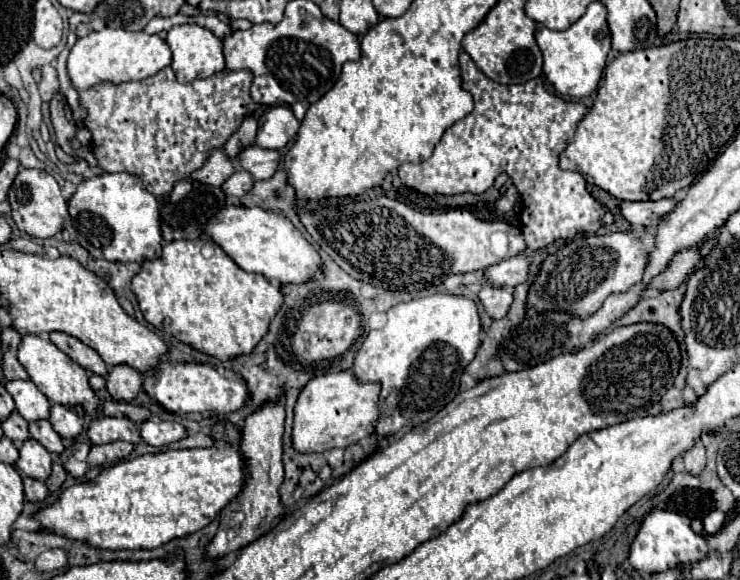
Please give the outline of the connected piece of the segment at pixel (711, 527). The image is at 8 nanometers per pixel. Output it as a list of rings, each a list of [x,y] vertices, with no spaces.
[[[712,509],[704,519],[702,519],[702,525],[704,525],[704,533],[706,535],[714,535],[720,531],[720,527],[724,525],[724,511],[720,509]]]

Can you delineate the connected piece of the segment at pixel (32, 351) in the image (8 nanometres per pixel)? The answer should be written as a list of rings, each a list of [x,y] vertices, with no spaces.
[[[24,335],[18,349],[18,361],[24,365],[34,385],[50,399],[50,403],[58,403],[64,407],[80,405],[90,419],[94,419],[100,413],[100,399],[96,391],[90,387],[88,373],[78,363],[74,363],[66,353],[54,347],[54,343],[44,341],[38,335]]]

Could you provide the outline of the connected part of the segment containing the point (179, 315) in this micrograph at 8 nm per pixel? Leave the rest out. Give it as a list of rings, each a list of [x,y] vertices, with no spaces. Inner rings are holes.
[[[182,239],[172,241],[166,245],[166,253],[162,253],[156,261],[144,261],[142,271],[132,279],[132,289],[136,293],[140,311],[144,313],[144,319],[150,321],[156,329],[166,331],[168,335],[174,335],[178,341],[190,345],[192,349],[212,355],[220,361],[238,357],[238,355],[250,355],[254,347],[260,343],[260,339],[268,333],[270,321],[276,317],[280,307],[284,305],[282,289],[274,283],[270,283],[266,277],[256,273],[246,273],[240,269],[224,251],[220,245],[216,245],[212,239]]]

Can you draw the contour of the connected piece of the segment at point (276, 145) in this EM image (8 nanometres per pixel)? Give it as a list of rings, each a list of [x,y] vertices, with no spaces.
[[[272,107],[260,121],[256,145],[262,149],[282,149],[296,137],[298,127],[300,121],[294,117],[290,107]]]

